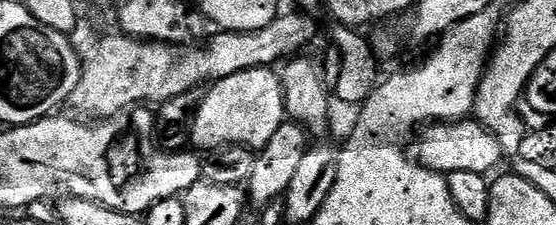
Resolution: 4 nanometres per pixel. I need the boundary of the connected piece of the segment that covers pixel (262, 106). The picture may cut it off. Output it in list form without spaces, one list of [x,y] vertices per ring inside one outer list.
[[[255,68],[239,71],[229,78],[223,78],[212,86],[213,90],[206,92],[201,98],[201,104],[197,106],[191,117],[191,141],[197,144],[198,150],[212,151],[220,145],[246,145],[248,149],[260,151],[275,131],[284,125],[287,120],[285,100],[281,90],[280,76],[272,68]]]

